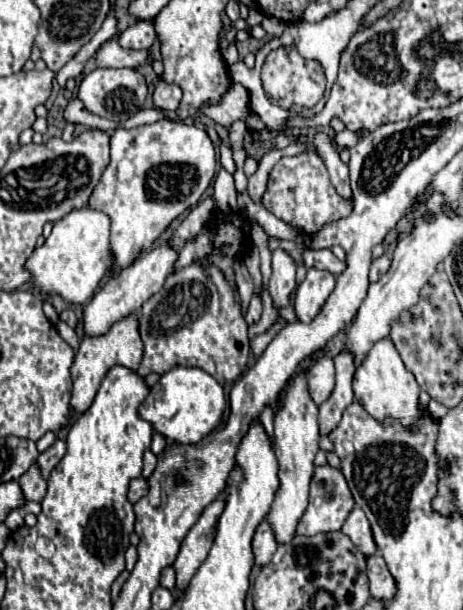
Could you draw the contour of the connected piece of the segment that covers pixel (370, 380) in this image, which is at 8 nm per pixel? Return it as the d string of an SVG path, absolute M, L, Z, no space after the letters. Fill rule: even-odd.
M385 337L383 341L377 341L355 371L355 381L353 381L355 399L375 419L385 419L385 415L391 415L393 419L399 419L405 427L411 427L419 417L419 409L417 409L419 391L421 389L419 389L413 373L405 369L403 361L389 337Z

